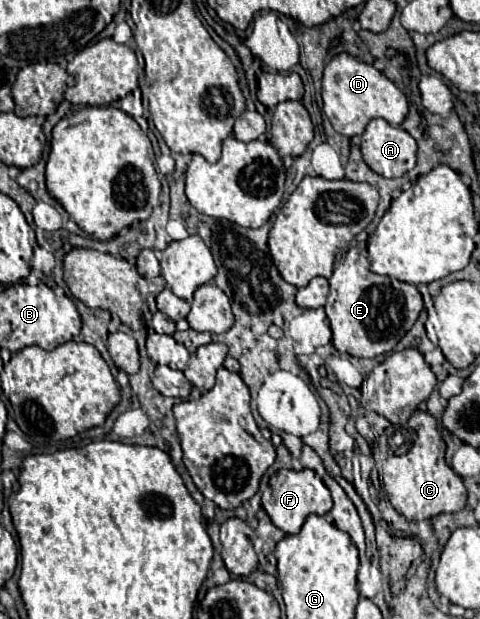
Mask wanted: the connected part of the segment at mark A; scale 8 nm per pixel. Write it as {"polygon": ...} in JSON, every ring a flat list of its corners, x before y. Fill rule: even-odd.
{"polygon":[[375,118,361,136,361,154,377,174,399,178,415,166,417,142,401,126,391,126,383,118]]}

